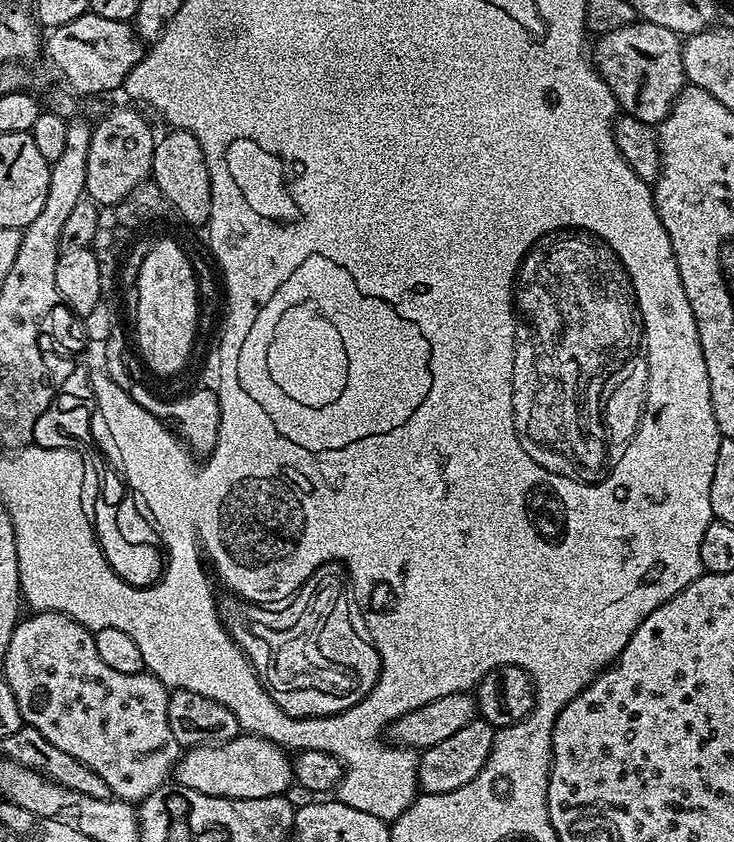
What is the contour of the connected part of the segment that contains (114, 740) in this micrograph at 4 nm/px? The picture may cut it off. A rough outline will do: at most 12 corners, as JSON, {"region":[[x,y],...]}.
{"region":[[61,612],[2,661],[24,723],[107,784],[167,740],[169,689]]}

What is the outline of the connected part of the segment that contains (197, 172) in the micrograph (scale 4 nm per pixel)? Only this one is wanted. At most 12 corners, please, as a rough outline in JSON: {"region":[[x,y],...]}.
{"region":[[194,134],[156,140],[151,183],[169,209],[203,229],[212,191]]}

